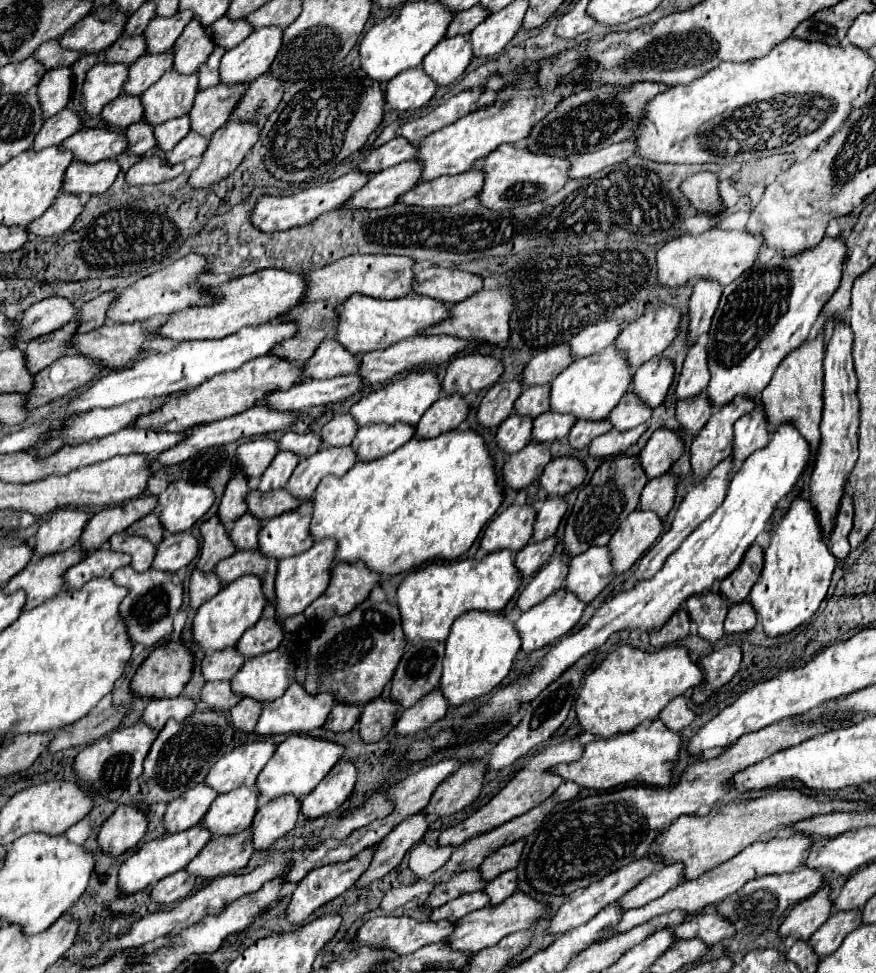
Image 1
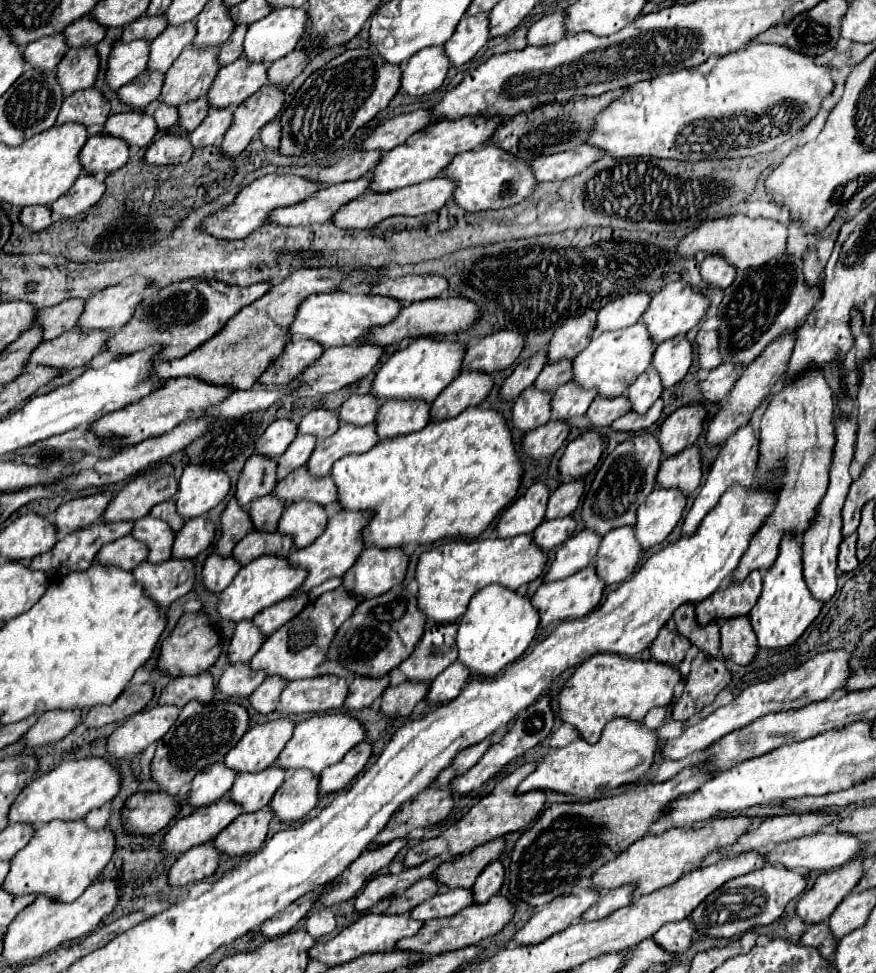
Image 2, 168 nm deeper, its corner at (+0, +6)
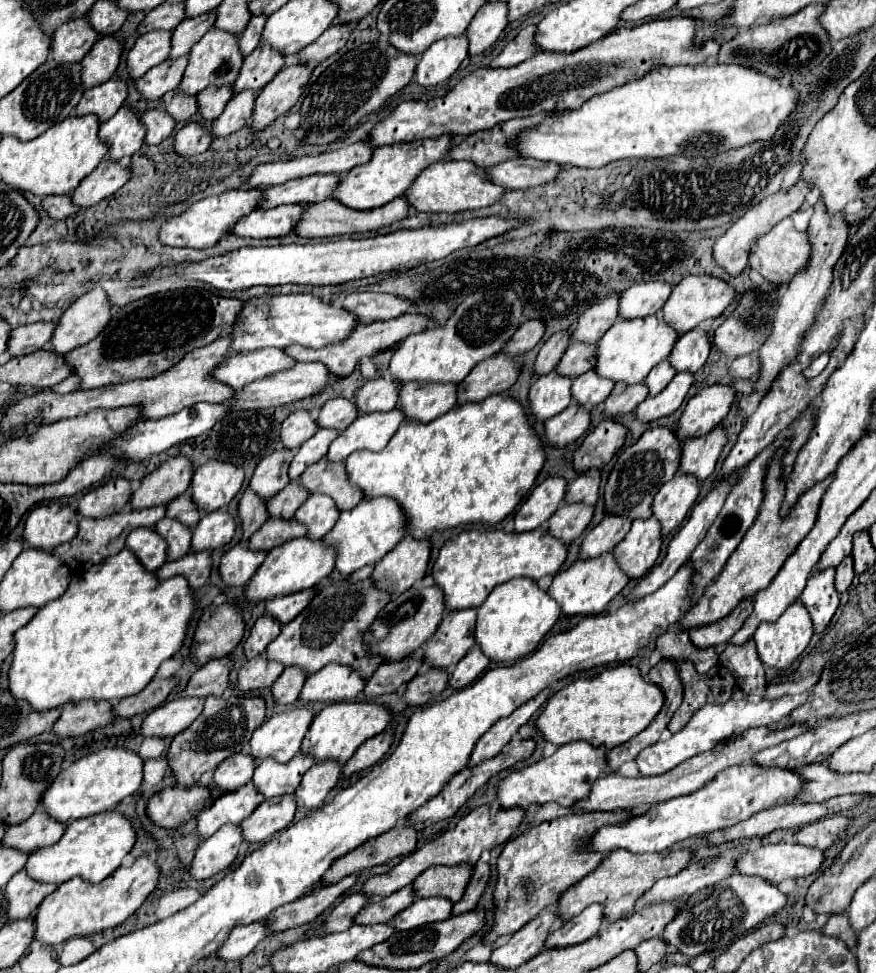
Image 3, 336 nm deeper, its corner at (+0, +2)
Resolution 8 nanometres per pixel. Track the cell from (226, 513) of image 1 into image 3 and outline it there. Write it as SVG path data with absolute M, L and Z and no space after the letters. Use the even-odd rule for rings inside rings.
M276 449L276 453L270 453L264 457L248 483L248 489L252 489L258 497L274 497L278 491L282 491L290 479L288 479L288 465L294 457L294 451L290 449Z

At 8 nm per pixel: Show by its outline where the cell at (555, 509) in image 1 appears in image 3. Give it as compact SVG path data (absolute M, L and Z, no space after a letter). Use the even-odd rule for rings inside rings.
M578 475L568 485L568 491L564 495L564 503L584 503L584 505L594 505L598 501L598 489L600 489L600 477L592 475Z

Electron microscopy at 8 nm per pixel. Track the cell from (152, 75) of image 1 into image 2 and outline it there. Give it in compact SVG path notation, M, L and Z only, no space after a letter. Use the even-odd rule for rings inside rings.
M188 21L184 25L170 25L156 37L150 45L150 63L148 69L156 69L160 73L166 73L176 57L192 43L196 37L196 23Z

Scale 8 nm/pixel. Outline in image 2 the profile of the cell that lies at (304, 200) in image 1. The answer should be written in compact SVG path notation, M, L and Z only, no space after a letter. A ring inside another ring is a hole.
M264 175L264 177L258 177L256 181L246 185L230 205L224 205L218 211L206 215L200 223L200 229L204 233L216 237L216 239L228 239L228 241L244 239L244 237L248 237L248 233L256 231L258 227L262 227L266 223L266 217L272 209L284 207L284 205L294 205L296 201L302 201L304 197L316 193L318 189L322 189L322 185L316 185L314 181L308 181L308 179L298 177L298 175Z

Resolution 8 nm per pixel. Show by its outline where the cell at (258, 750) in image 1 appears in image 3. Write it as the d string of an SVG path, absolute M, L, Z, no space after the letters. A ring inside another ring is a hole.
M306 707L288 709L284 713L272 715L264 721L250 739L250 755L256 761L272 757L280 763L290 761L298 749L308 725L312 721L312 711Z

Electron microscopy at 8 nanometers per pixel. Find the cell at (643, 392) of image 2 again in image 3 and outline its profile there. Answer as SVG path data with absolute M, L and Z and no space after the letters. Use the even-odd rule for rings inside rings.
M660 361L660 365L656 365L656 369L652 369L652 373L648 373L648 377L644 379L644 385L648 387L648 395L654 397L658 395L672 379L674 379L676 371L670 367L668 361Z

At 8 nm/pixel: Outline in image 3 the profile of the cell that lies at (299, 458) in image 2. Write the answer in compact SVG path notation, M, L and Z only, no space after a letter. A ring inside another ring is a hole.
M318 429L314 433L314 437L310 437L304 445L300 445L300 449L296 451L292 465L288 469L290 479L294 481L296 477L300 477L304 473L304 469L316 461L320 461L324 457L324 453L328 451L330 443L338 437L338 433L334 429Z

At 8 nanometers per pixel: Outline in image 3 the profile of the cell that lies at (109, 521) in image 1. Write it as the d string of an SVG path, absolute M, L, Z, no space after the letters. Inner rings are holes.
M186 457L168 459L142 479L140 487L130 495L130 509L138 511L170 503L190 487L192 473L192 463Z

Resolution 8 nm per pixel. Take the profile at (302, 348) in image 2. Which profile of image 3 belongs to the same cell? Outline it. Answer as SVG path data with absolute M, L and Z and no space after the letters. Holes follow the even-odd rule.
M276 347L256 349L250 353L232 355L226 363L222 363L214 371L214 377L238 391L260 377L268 377L272 373L290 369L294 363L296 361L290 355L286 355L284 349L276 349Z

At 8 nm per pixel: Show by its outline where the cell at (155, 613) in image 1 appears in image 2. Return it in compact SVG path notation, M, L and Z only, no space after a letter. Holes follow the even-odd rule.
M168 559L164 563L140 563L134 571L136 581L146 589L146 595L152 597L162 609L168 609L172 601L192 591L196 581L196 569L192 559Z

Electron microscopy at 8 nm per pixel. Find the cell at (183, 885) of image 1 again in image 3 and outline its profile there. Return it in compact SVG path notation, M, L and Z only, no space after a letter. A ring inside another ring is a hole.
M238 825L220 827L210 839L198 845L190 865L190 877L196 881L204 881L228 869L236 859L240 845L242 839Z

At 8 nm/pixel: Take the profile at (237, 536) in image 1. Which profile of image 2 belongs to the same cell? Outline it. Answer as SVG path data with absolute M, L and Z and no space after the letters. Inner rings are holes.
M266 495L266 497L252 501L250 517L254 521L254 529L276 531L284 509L286 509L286 503L280 501L278 497L274 497L274 495Z

